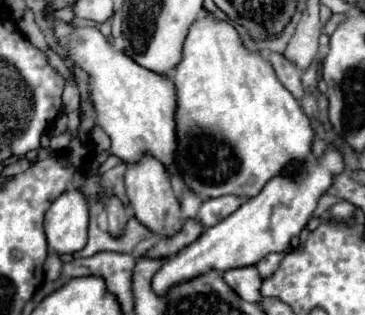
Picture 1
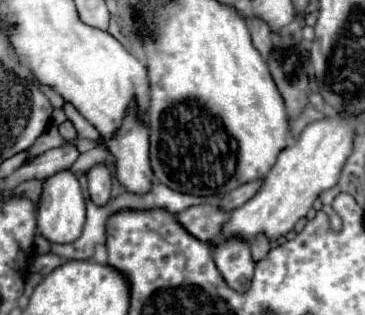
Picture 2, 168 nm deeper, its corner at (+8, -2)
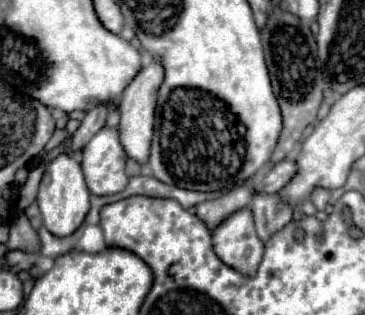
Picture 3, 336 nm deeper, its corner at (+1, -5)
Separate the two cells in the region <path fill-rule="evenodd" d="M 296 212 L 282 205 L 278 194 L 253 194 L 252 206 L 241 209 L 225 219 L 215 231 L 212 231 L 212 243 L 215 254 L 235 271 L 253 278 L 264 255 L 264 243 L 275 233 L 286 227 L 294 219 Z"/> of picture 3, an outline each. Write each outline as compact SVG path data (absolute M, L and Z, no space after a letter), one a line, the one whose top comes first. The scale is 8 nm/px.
M253 194L250 206L257 236L266 243L294 219L296 212L282 205L278 194Z
M250 208L241 209L212 231L215 254L235 271L253 278L264 255L264 243L257 236Z

